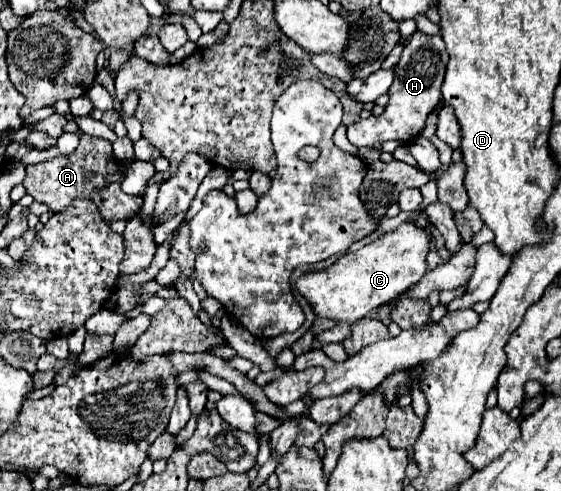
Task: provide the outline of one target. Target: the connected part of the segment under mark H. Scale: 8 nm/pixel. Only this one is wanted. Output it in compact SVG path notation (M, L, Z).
M416 30L406 44L396 70L394 70L394 82L388 90L388 106L380 116L370 116L366 120L358 120L348 126L348 140L354 146L374 146L376 142L386 142L386 140L398 140L402 144L410 144L424 128L424 122L428 114L436 108L440 102L440 86L444 80L448 64L448 54L446 46L440 36L428 36L420 30Z

